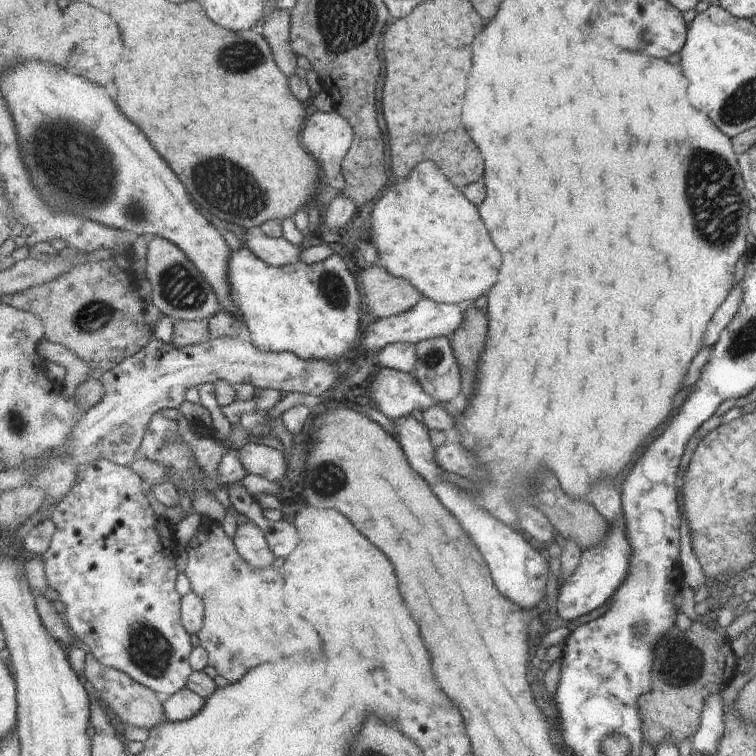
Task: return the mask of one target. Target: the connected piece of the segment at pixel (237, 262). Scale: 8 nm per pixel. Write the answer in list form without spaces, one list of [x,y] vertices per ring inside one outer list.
[[[246,247],[235,251],[230,262],[232,297],[238,304],[237,314],[247,328],[247,338],[256,348],[271,353],[292,353],[302,360],[341,364],[351,356],[361,338],[361,282],[349,272],[344,258],[335,254],[313,265],[305,262],[286,266],[266,264]]]

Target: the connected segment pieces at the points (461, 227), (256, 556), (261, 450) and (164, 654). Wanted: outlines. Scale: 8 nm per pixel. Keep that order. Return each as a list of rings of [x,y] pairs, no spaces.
[[[421,162],[405,182],[383,192],[376,202],[372,227],[381,266],[395,277],[409,280],[427,299],[471,304],[499,280],[503,256],[481,220],[479,208],[433,162]]]
[[[248,518],[236,527],[235,535],[232,538],[235,548],[241,556],[251,564],[255,570],[263,570],[273,567],[275,554],[271,552],[269,543],[263,528]]]
[[[246,444],[239,449],[246,473],[261,476],[268,481],[279,481],[289,474],[287,453],[261,444]]]
[[[101,458],[92,462],[84,470],[82,476],[81,481],[61,500],[52,514],[51,520],[54,522],[56,530],[51,537],[50,545],[43,552],[49,586],[58,592],[60,600],[64,604],[68,626],[76,637],[87,644],[90,652],[101,664],[126,672],[133,680],[139,681],[139,684],[147,686],[163,698],[173,696],[187,686],[188,680],[193,674],[194,669],[191,666],[190,658],[195,648],[191,644],[190,632],[187,632],[181,622],[181,596],[175,588],[175,580],[179,576],[179,572],[177,572],[177,556],[179,554],[175,534],[165,518],[155,514],[155,510],[151,508],[151,502],[147,498],[149,484],[143,482],[141,476],[137,472],[133,472],[129,465],[119,465],[114,461]]]

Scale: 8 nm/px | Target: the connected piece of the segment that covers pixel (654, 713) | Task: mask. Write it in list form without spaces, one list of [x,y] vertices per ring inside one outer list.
[[[691,622],[685,632],[673,625],[659,636],[653,646],[653,664],[649,672],[651,690],[637,698],[642,740],[653,750],[661,743],[679,745],[685,738],[693,736],[700,723],[705,698],[711,692],[720,694],[723,686],[742,666],[729,645],[717,627],[707,628],[701,622]]]

